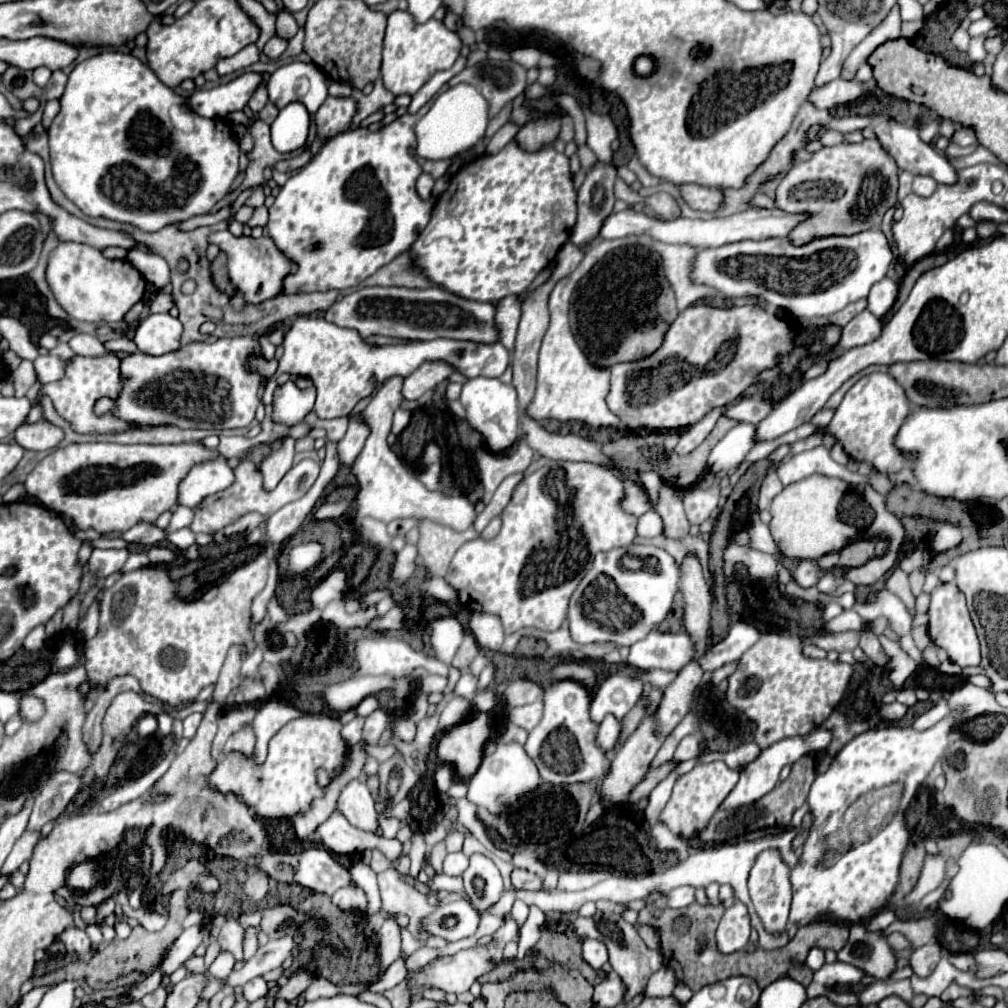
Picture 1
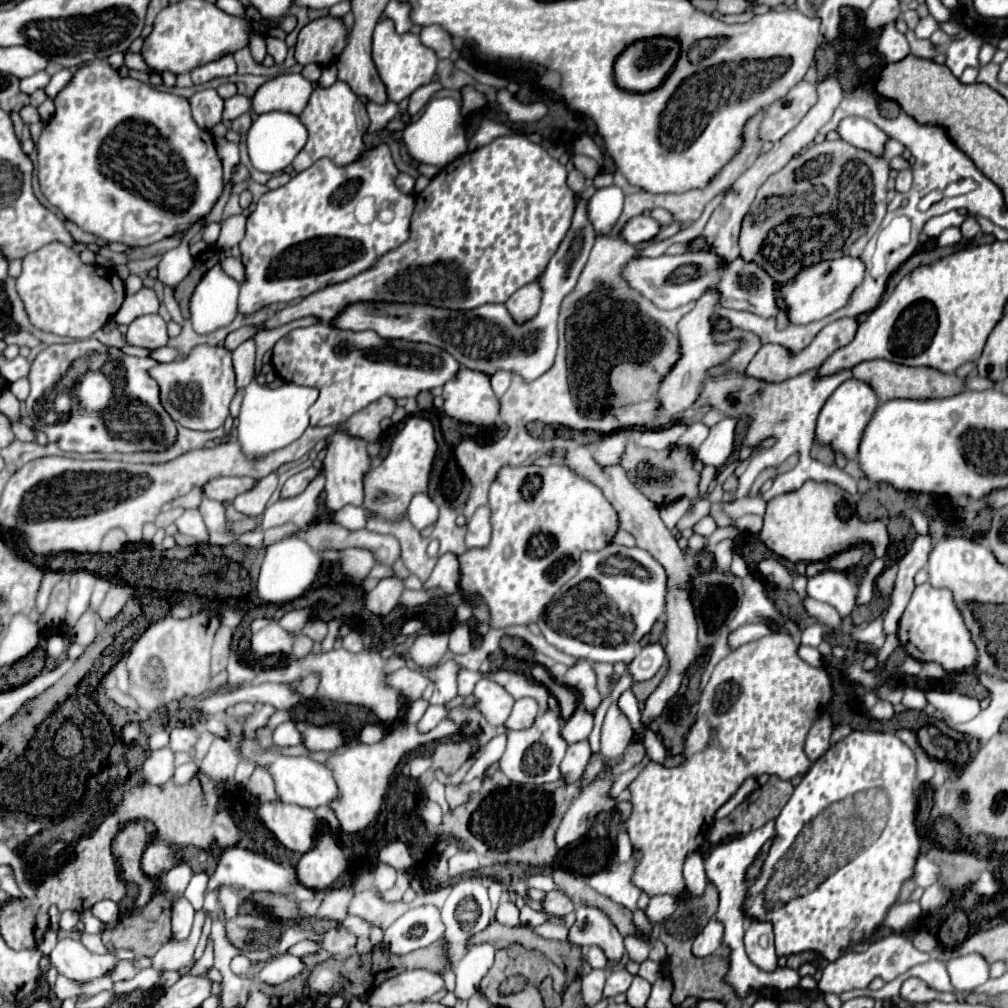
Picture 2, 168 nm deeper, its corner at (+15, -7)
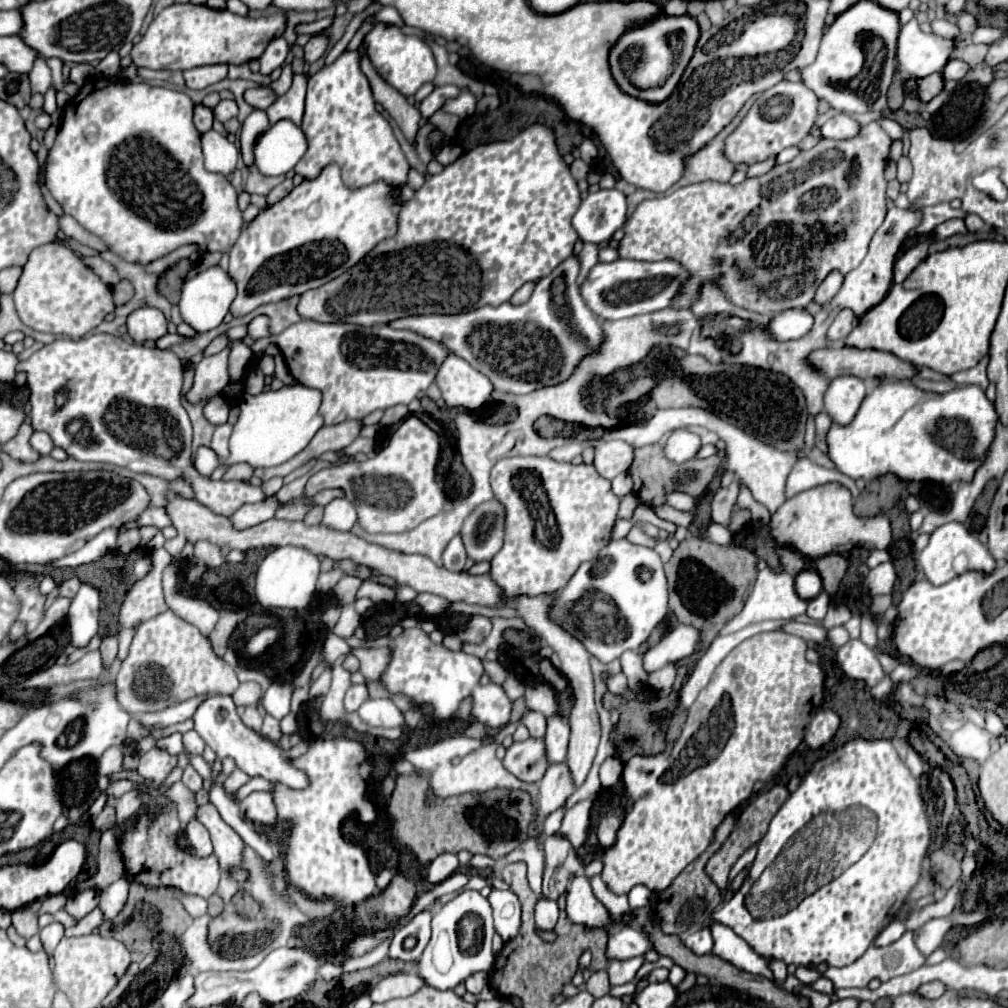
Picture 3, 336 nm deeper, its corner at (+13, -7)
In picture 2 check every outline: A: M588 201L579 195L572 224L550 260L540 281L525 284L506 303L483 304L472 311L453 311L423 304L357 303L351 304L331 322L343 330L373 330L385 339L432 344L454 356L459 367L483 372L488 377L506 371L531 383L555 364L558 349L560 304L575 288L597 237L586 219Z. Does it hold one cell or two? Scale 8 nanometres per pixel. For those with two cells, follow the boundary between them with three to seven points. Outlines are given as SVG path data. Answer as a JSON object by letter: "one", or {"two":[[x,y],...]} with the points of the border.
{"A":{"two":[[539,282],[540,302],[533,316],[524,320],[517,320],[507,311],[505,303]]}}

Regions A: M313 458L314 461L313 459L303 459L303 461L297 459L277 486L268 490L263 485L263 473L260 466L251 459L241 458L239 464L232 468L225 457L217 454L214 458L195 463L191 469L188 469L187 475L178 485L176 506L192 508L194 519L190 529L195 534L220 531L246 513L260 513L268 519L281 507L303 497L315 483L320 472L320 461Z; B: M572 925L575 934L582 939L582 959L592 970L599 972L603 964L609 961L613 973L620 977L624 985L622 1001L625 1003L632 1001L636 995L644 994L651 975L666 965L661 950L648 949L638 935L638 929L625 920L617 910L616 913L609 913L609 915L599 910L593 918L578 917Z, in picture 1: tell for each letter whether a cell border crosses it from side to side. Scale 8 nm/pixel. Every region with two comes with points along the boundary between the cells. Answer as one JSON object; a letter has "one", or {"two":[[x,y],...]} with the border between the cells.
{"A":{"two":[[233,468],[233,480],[229,486],[205,496],[192,508]]},"B":{"two":[[582,940],[587,937],[599,940],[606,947],[608,960]]}}

